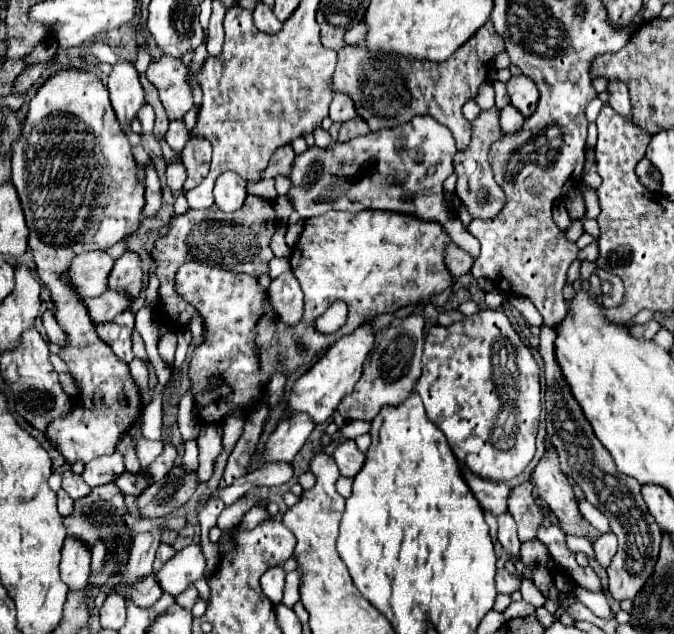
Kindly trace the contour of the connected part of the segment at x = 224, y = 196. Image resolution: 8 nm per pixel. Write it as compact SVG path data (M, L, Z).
M228 170L216 178L214 202L222 212L238 210L244 198L246 198L246 180L240 174L234 174Z

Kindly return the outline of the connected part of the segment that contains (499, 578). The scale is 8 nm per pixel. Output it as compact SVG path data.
M500 570L496 574L496 590L500 594L512 594L514 590L518 590L518 586L520 586L520 578L518 576L508 574L506 570Z

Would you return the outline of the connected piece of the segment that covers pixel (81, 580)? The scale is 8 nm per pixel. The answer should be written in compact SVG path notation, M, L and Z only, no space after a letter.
M66 538L60 562L62 580L68 584L70 590L84 590L88 574L90 574L90 550L86 550L82 542Z

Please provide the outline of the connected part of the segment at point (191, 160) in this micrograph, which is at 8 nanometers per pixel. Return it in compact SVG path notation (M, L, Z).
M190 140L188 146L182 150L182 162L188 170L188 178L184 182L184 192L198 186L210 168L212 158L212 146L208 140Z

